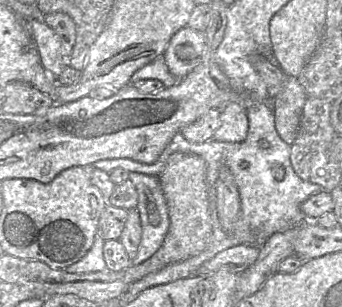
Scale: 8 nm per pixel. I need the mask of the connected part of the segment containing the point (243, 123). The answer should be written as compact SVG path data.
M231 102L221 108L219 127L212 139L221 142L242 142L247 137L248 128L247 107Z

